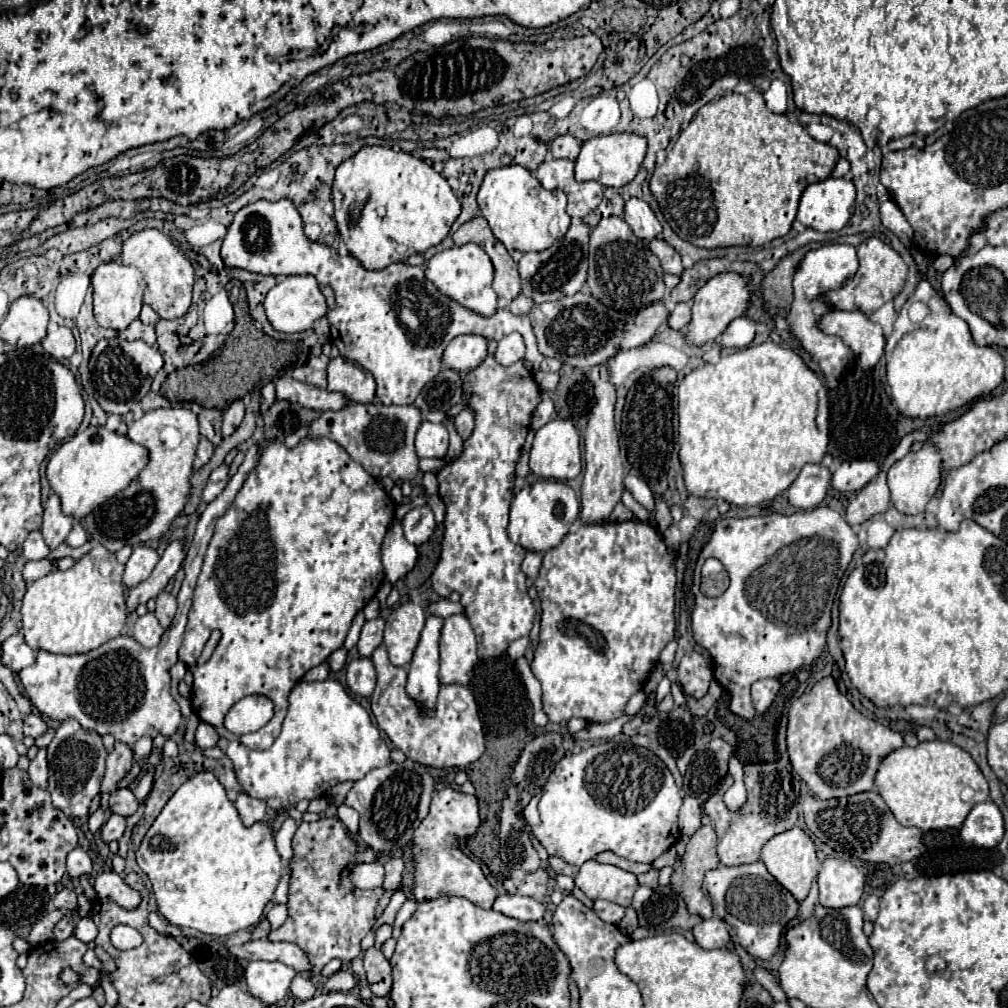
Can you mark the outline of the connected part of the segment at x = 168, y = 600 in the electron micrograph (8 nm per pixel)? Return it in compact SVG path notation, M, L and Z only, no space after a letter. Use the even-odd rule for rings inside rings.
M161 591L159 595L157 595L157 609L155 609L155 615L157 615L157 619L159 619L159 623L163 625L163 627L167 627L169 623L171 623L171 619L173 619L173 615L175 615L175 609L177 609L177 601L175 601L175 597L171 595L171 593L167 593L167 591Z

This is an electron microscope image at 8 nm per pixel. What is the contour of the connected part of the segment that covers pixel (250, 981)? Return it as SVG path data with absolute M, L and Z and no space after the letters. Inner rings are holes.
M251 961L245 969L249 993L259 997L265 1005L273 1005L287 997L295 975L295 969L277 961Z

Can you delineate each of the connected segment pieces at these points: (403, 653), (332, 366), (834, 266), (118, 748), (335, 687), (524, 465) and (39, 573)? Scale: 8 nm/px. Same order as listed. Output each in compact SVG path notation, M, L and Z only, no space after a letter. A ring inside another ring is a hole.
M403 603L395 607L385 625L385 647L389 661L397 667L405 667L419 643L421 631L425 627L425 611L417 603Z
M343 357L331 359L327 367L327 381L329 391L345 393L351 403L371 403L375 397L373 375Z
M825 245L817 251L809 251L799 267L799 271L793 277L793 291L795 291L795 299L793 305L789 309L789 313L785 315L787 323L789 323L789 331L791 335L799 341L799 345L811 355L811 359L821 367L825 381L829 387L835 387L837 379L841 377L841 373L845 371L845 367L855 359L855 355L851 353L851 349L847 349L843 345L843 341L839 337L833 335L825 335L819 327L819 321L825 313L831 311L829 303L825 301L825 295L829 291L837 291L841 289L847 281L853 279L853 275L857 273L857 253L853 245Z
M115 741L115 749L109 753L107 757L107 769L105 769L105 777L101 783L101 807L107 811L107 799L111 795L111 791L117 789L117 781L131 769L133 765L133 747L123 743L123 741Z
M325 679L315 683L299 681L293 687L281 733L267 751L255 751L239 741L229 741L229 739L219 739L219 747L233 761L233 769L237 773L243 791L249 797L263 799L271 809L289 809L295 807L301 799L311 801L315 797L323 797L331 787L335 787L341 781L359 781L371 769L391 763L389 749L379 729L371 723L369 713L355 699L351 699L343 689L343 685L335 679Z
M530 430L526 436L525 444L521 451L521 457L519 457L519 461L517 461L516 474L523 474L526 476L529 473L529 452L532 447L534 434L534 431Z
M41 559L41 561L27 561L25 567L23 567L23 579L25 583L33 583L35 579L41 579L43 575L47 575L51 571L53 563L47 561L47 559Z

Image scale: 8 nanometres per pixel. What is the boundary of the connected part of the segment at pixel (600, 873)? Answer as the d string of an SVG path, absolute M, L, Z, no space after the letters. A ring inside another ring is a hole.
M593 859L581 865L579 875L575 877L575 885L589 899L605 899L623 907L631 905L633 893L639 887L633 873L627 873L615 865L595 863Z

